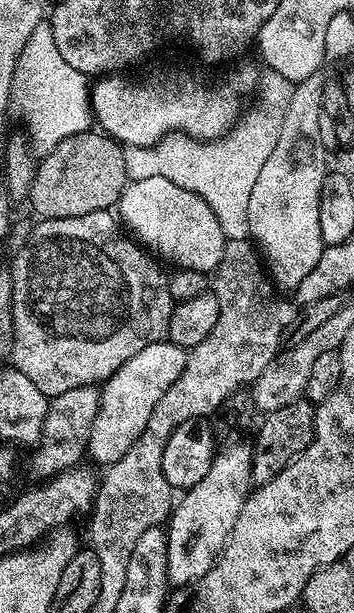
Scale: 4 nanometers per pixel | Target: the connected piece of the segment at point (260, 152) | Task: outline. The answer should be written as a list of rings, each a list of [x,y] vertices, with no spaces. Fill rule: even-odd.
[[[270,70],[260,75],[257,85],[259,112],[244,115],[223,135],[222,140],[194,140],[191,136],[163,136],[148,148],[124,147],[125,170],[128,181],[141,178],[169,178],[173,186],[197,194],[213,210],[228,240],[250,237],[249,194],[260,177],[261,166],[268,161],[280,137],[282,119],[289,106],[293,82]]]

